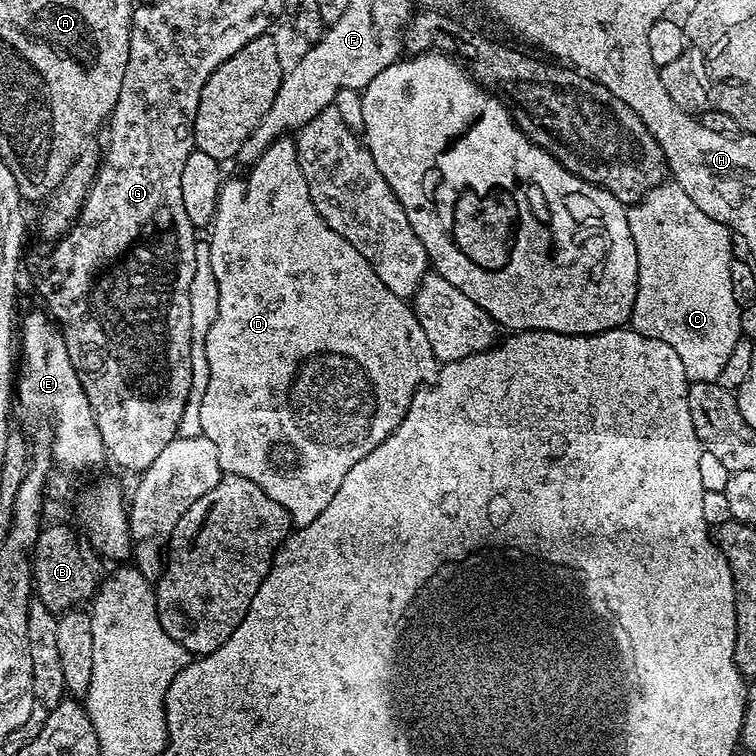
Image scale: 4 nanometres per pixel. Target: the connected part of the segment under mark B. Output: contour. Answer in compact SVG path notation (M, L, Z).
M60 522L41 527L38 542L32 548L32 582L35 599L59 614L91 601L98 588L98 576L96 580L75 534L66 525L56 523Z

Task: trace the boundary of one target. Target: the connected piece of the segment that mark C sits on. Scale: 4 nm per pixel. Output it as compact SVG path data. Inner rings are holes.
M675 182L659 184L637 204L631 205L628 208L628 221L634 246L638 250L638 282L631 327L644 336L666 342L666 346L674 346L674 354L682 358L682 366L689 381L719 381L722 366L726 366L734 346L742 339L742 306L734 298L734 290L730 290L730 266L734 259L733 233L724 224L714 222L714 218L702 214L702 210L698 210L698 206L686 198L684 191Z

